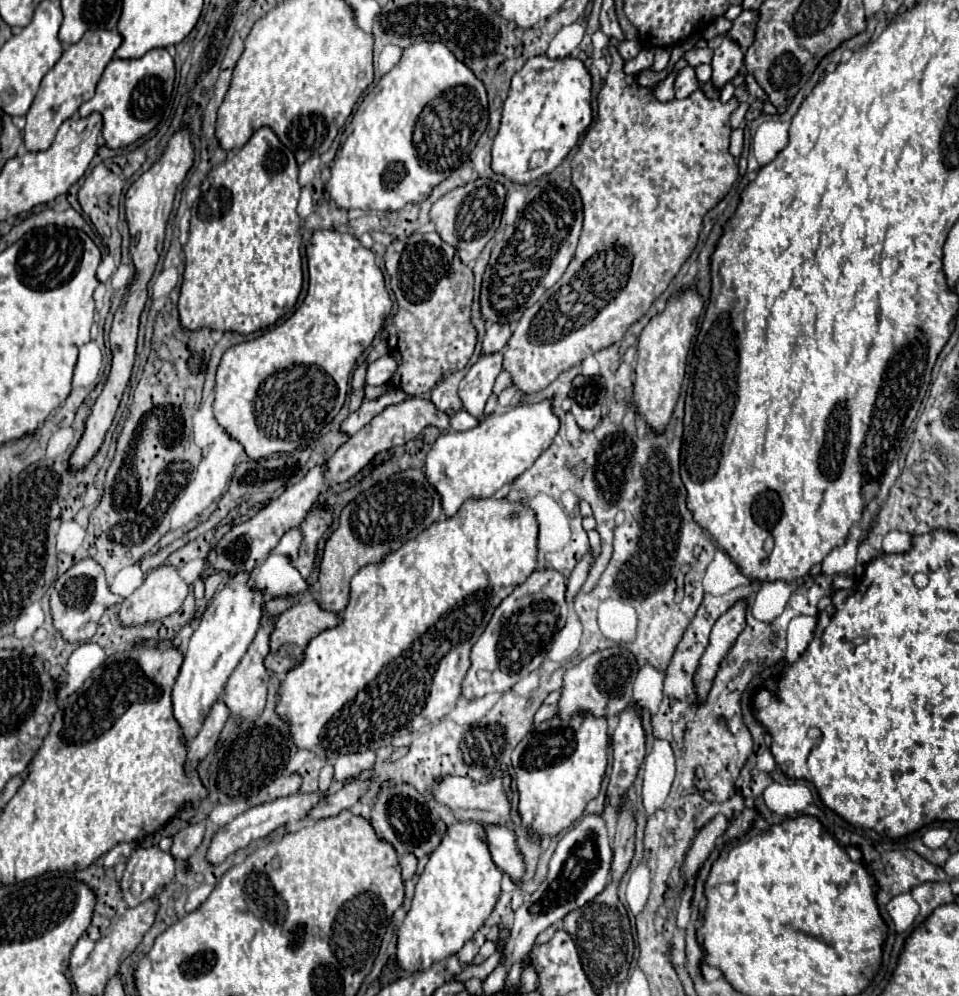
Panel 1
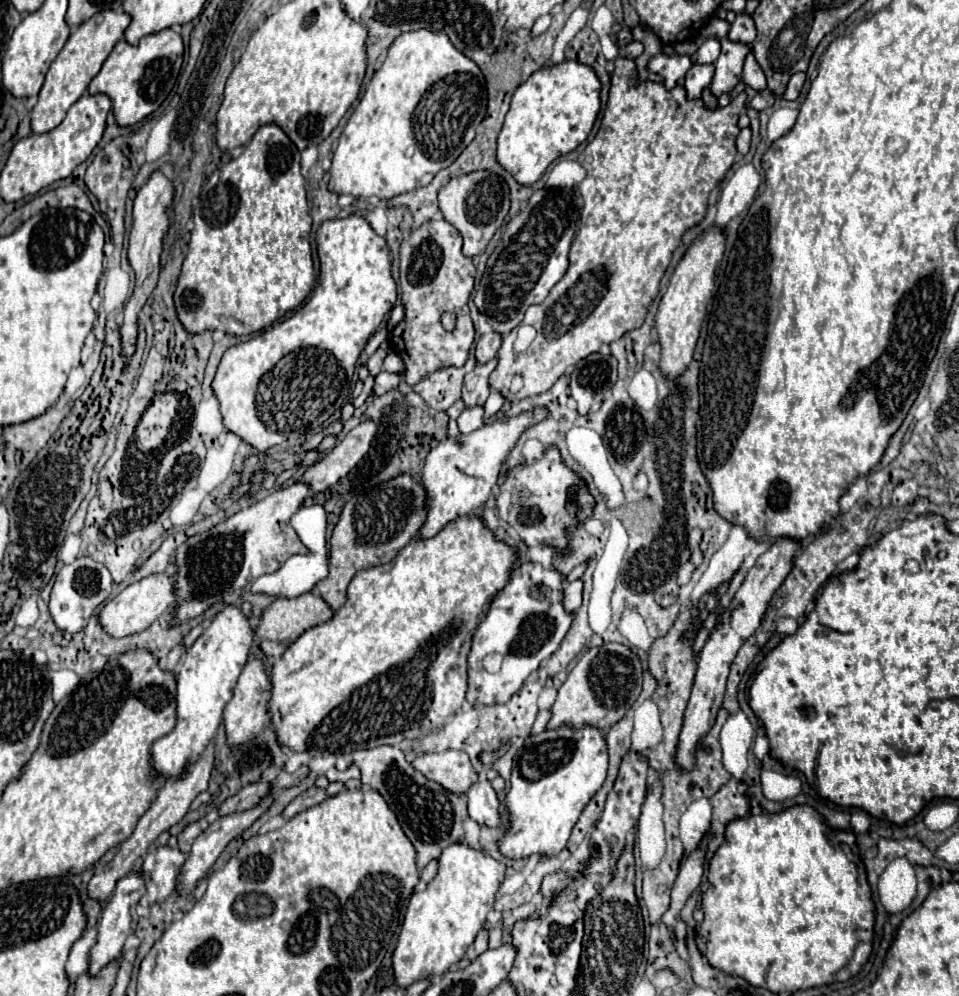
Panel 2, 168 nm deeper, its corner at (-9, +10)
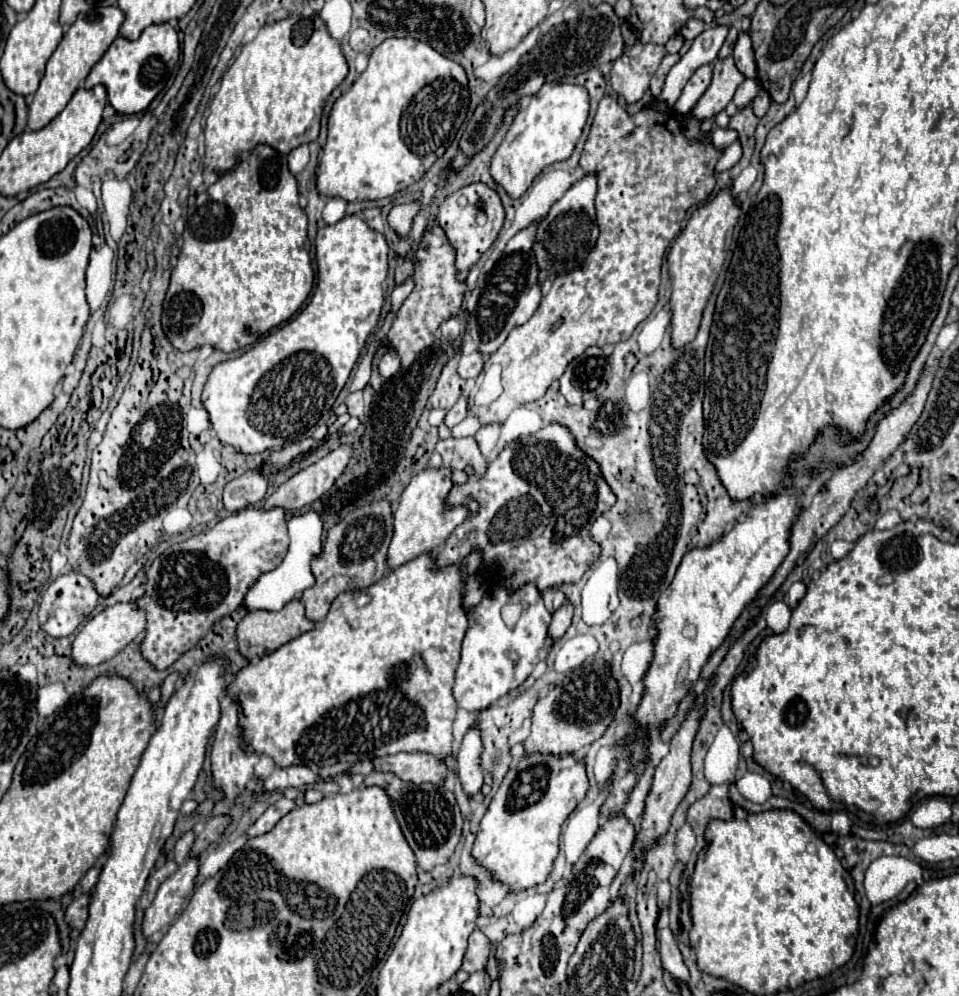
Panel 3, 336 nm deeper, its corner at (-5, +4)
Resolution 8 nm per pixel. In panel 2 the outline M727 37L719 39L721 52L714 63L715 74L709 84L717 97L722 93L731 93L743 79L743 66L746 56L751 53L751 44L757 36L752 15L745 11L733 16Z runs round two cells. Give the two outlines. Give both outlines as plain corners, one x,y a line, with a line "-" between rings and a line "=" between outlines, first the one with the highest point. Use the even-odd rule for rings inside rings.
745,11
733,16
736,20
730,20
731,26
728,39
735,42
744,42
751,45
757,36
757,30
752,15
=
728,37
719,39
721,52
714,63
715,74
709,84
710,90
717,97
722,93
731,93
743,79
743,66
746,56
751,53
751,45
735,42

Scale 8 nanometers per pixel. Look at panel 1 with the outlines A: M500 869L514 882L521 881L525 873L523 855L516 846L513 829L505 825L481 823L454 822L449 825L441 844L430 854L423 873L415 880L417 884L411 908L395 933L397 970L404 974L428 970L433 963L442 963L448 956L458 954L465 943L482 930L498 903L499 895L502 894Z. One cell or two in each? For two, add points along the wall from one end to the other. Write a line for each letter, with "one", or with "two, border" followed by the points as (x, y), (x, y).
A: two, border (483, 825), (483, 839), (490, 853), (490, 858), (500, 868)

